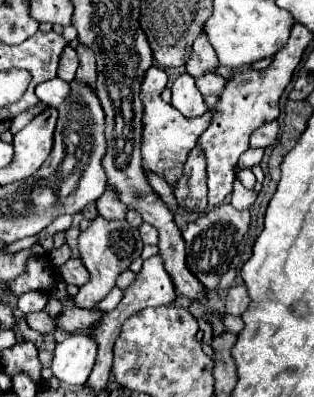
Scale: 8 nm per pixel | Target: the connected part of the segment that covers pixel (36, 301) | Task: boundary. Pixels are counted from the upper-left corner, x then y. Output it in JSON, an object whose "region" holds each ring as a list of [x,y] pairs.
{"region":[[[31,291],[22,294],[17,303],[17,308],[26,312],[39,312],[44,310],[48,302],[48,294],[39,291]]]}

